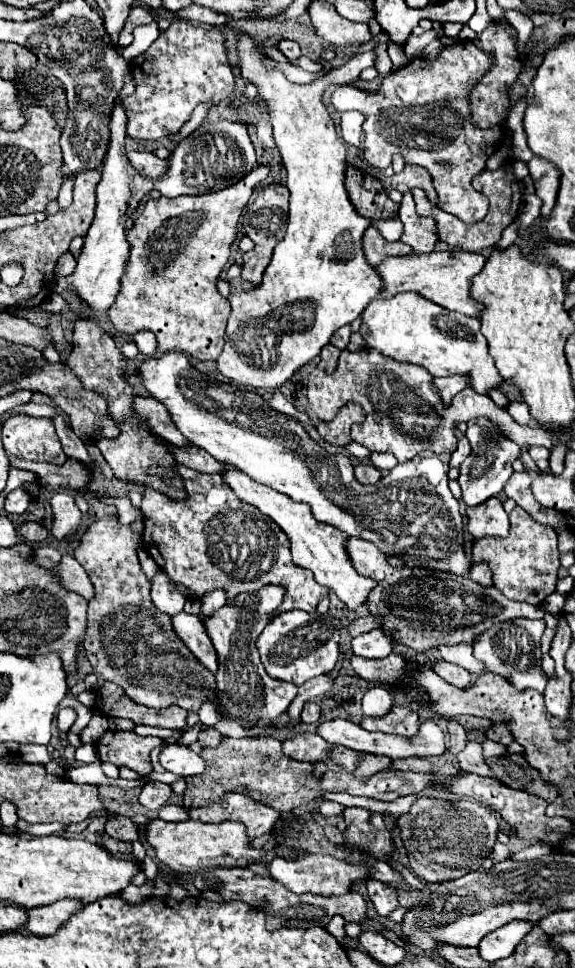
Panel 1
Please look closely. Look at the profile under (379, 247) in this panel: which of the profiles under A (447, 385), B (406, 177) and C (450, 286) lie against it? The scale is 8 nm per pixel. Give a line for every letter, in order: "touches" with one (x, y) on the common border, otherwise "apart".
A: apart
B: apart
C: touches (392, 257)

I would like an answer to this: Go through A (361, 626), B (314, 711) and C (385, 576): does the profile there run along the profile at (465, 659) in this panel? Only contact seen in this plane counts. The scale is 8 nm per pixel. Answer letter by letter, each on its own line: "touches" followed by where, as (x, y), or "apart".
A: apart
B: apart
C: touches (454, 645)

